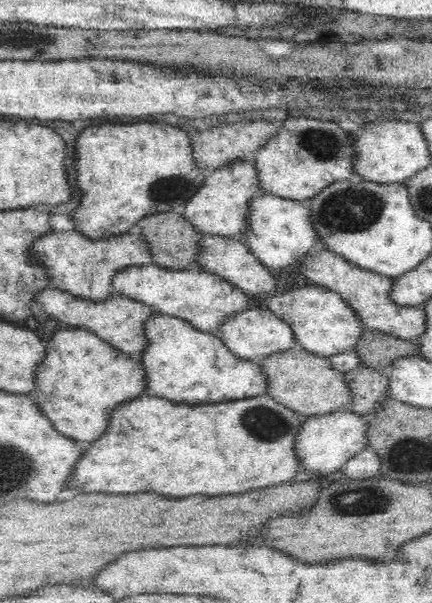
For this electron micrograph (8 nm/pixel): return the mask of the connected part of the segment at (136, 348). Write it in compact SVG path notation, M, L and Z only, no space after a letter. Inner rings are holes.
M48 287L41 289L39 294L35 296L35 303L64 327L87 329L128 355L136 352L143 353L145 350L147 339L143 335L144 323L155 313L151 307L143 302L114 293L105 300L95 302L76 297L74 294L57 287L53 290Z

